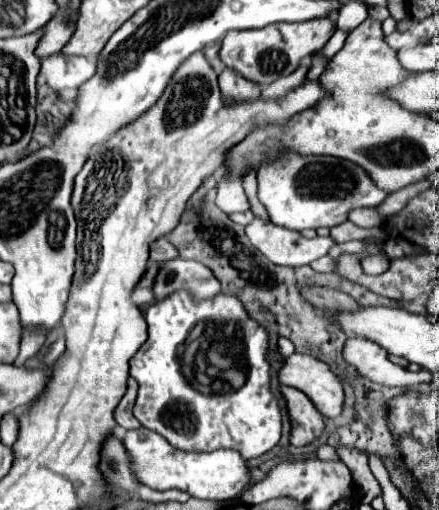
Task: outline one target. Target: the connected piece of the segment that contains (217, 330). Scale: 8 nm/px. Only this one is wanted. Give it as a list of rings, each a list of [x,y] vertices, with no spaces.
[[[177,290],[171,296],[151,304],[145,312],[149,338],[129,360],[129,374],[139,384],[133,406],[135,418],[149,430],[161,434],[173,448],[189,452],[211,452],[231,448],[247,460],[257,458],[281,440],[281,410],[271,392],[269,364],[269,332],[253,320],[243,302],[219,292],[213,298],[195,300],[189,290]]]

